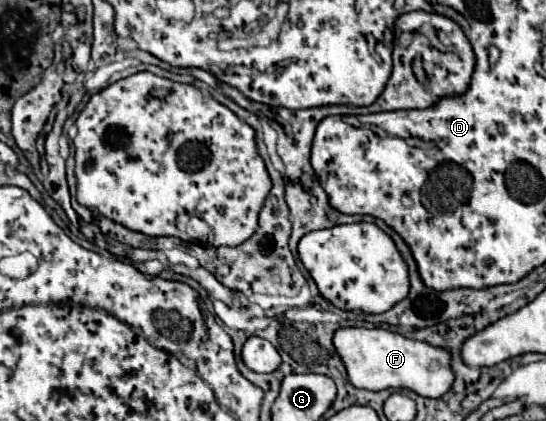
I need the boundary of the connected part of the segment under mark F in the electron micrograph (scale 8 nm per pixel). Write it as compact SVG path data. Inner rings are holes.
M341 327L333 335L333 345L347 369L347 379L357 389L411 389L423 397L441 397L453 383L449 353L429 343L407 339L399 333L375 327Z

